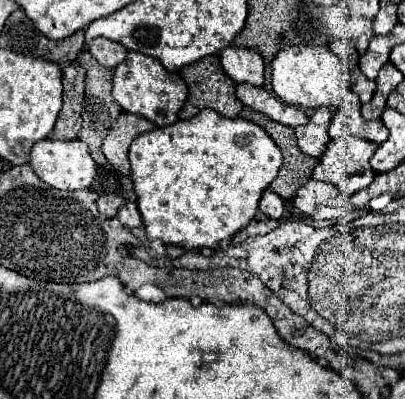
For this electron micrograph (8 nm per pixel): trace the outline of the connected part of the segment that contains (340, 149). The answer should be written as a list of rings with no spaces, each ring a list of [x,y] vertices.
[[[340,137],[340,139],[332,139],[326,147],[326,151],[322,153],[320,157],[320,163],[316,165],[316,169],[312,171],[312,179],[318,179],[318,181],[326,181],[326,183],[332,183],[340,193],[344,193],[346,201],[349,201],[352,193],[356,193],[358,189],[370,185],[376,177],[376,173],[372,171],[370,167],[370,157],[374,155],[374,151],[378,149],[376,143],[370,143],[366,139],[360,139],[360,137]]]

